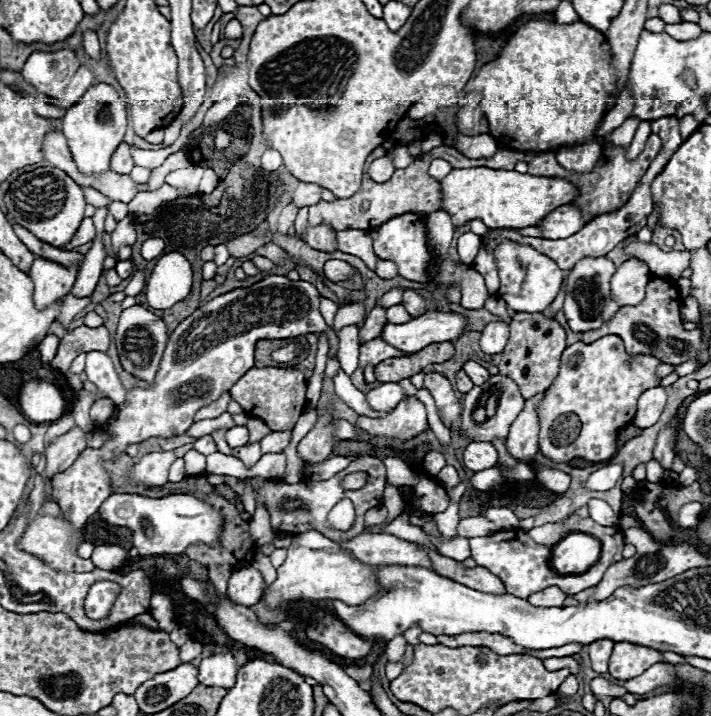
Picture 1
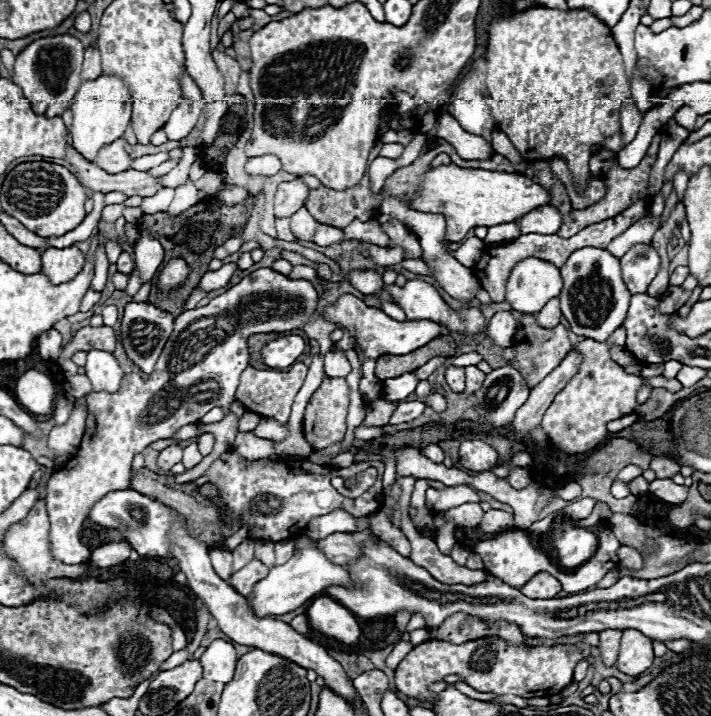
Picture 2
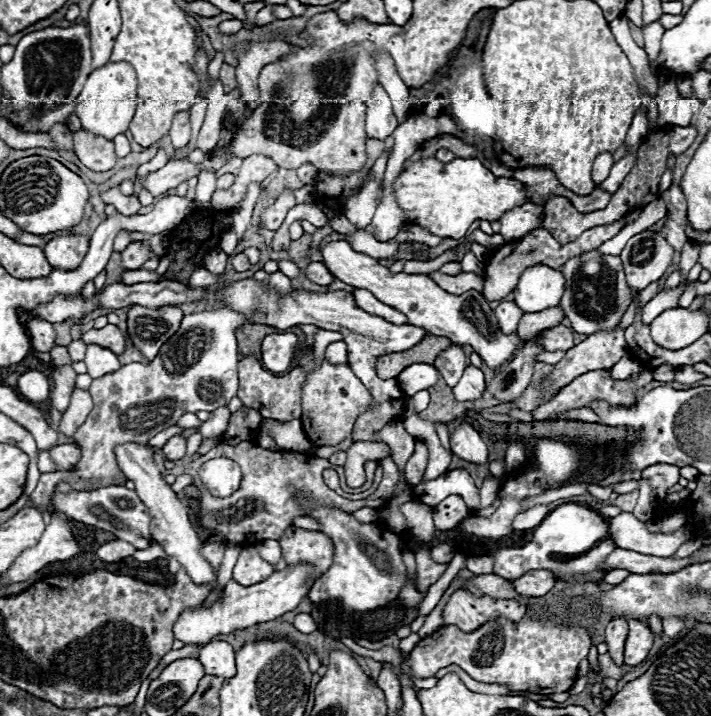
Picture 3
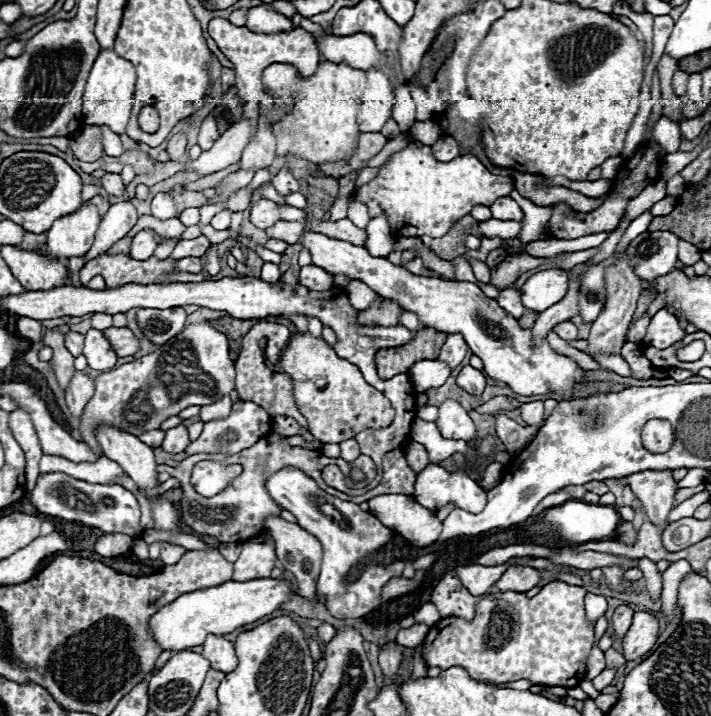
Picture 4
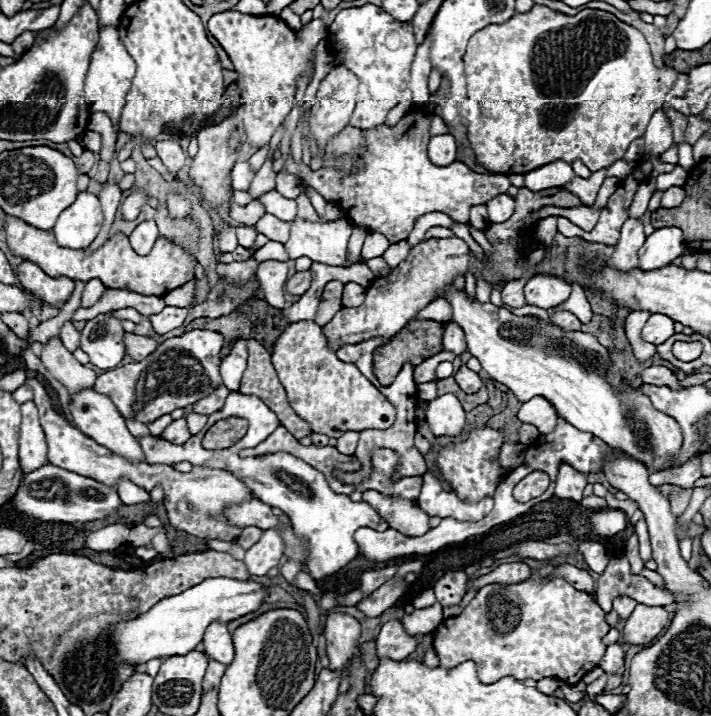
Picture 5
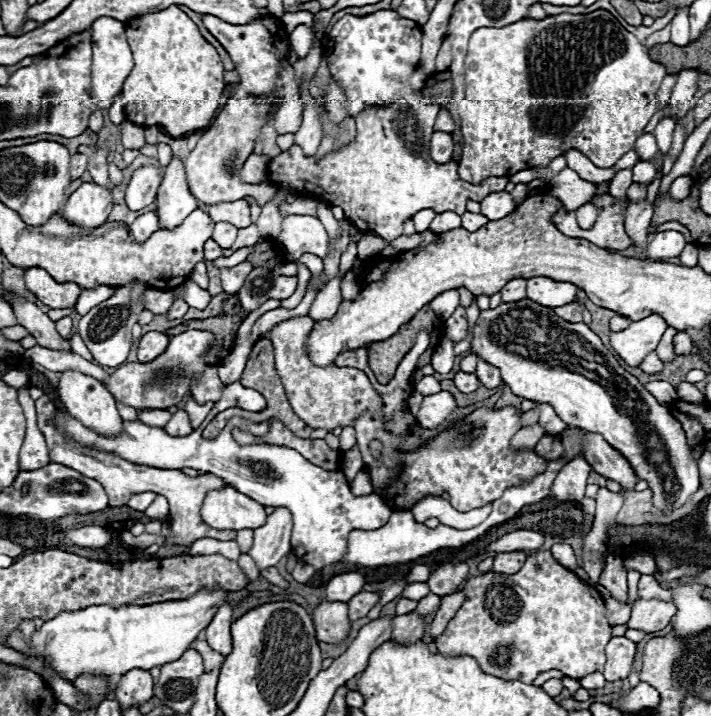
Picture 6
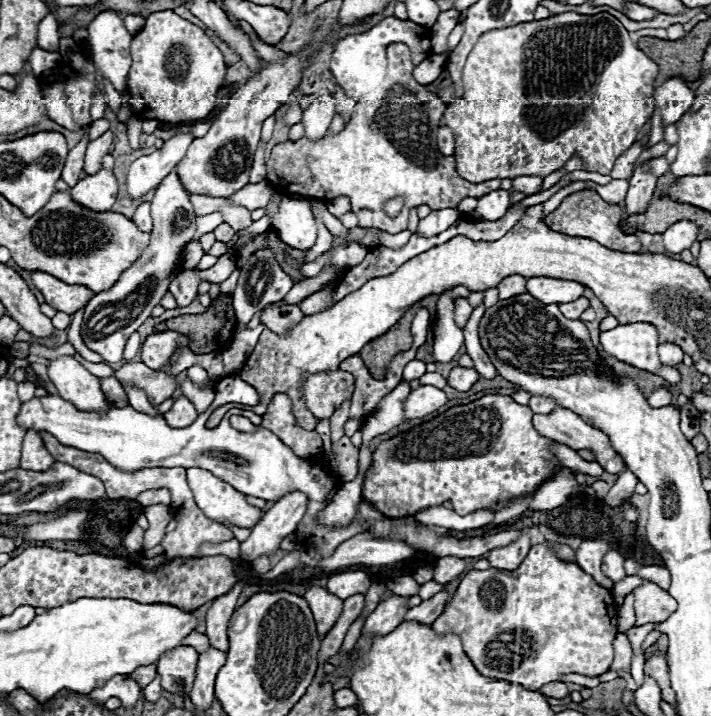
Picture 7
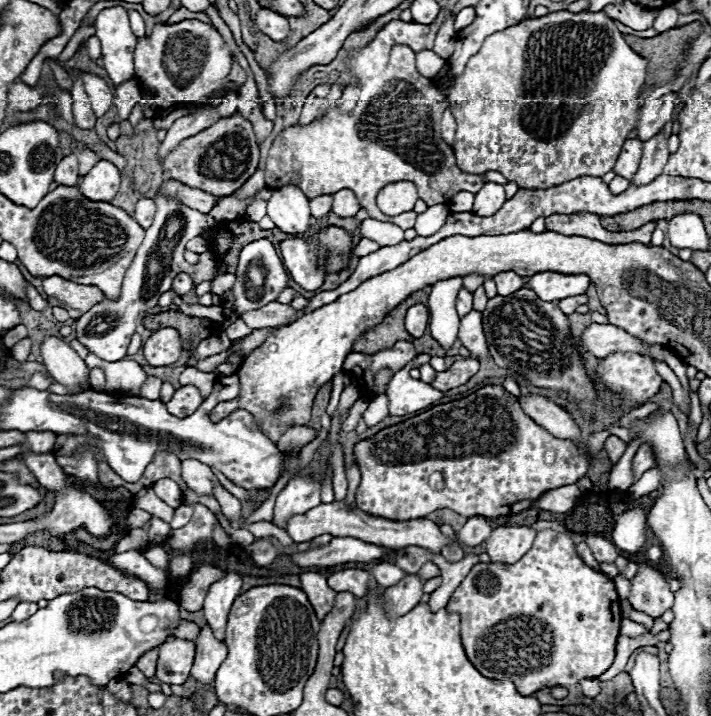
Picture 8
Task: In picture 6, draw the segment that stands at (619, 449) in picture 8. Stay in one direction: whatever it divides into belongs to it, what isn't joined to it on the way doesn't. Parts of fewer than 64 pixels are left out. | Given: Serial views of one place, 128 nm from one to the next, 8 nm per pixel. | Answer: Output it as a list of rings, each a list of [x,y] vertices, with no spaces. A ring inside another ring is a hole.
[[[532,424],[532,426],[526,426],[526,428],[522,428],[520,432],[516,432],[516,436],[512,438],[512,446],[514,446],[514,448],[534,448],[536,442],[538,442],[542,436],[546,436],[544,426]],[[584,430],[580,432],[584,434],[582,438],[584,456],[594,468],[594,472],[602,474],[604,478],[616,480],[624,490],[634,490],[638,478],[628,460],[624,460],[624,456],[620,456],[620,452],[616,452],[602,436],[596,436],[596,432],[584,432]]]

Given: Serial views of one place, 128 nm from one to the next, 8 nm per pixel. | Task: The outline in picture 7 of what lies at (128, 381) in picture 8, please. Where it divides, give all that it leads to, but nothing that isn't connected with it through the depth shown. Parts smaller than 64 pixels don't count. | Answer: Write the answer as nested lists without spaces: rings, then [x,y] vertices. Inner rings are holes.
[[[78,310],[78,312],[74,314],[74,320],[72,320],[70,330],[68,330],[68,342],[76,348],[76,352],[78,352],[84,360],[94,362],[94,364],[104,364],[104,360],[100,360],[100,356],[96,356],[96,352],[92,352],[92,350],[88,350],[88,348],[84,346],[84,342],[82,342],[82,338],[80,338],[80,326],[82,326],[82,310]],[[122,384],[122,386],[124,386],[124,390],[126,390],[126,394],[128,394],[128,402],[130,402],[138,412],[158,414],[158,412],[154,410],[154,406],[148,402],[148,398],[146,398],[146,392],[144,392],[144,390],[140,390],[140,388],[132,386],[132,384]]]

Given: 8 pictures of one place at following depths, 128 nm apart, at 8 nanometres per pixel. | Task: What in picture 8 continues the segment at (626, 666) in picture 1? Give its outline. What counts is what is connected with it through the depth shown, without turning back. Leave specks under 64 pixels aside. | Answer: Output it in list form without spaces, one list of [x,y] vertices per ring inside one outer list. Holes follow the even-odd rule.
[[[640,564],[638,574],[630,580],[630,596],[634,610],[646,612],[652,618],[662,616],[674,604],[668,578],[650,564]]]

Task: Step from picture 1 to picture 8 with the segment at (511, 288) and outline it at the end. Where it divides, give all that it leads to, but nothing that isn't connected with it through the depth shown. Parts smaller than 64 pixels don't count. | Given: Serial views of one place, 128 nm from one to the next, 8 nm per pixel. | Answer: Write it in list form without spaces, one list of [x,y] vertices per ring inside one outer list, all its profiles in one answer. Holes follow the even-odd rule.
[[[540,272],[530,278],[530,290],[534,290],[544,302],[556,302],[568,296],[584,294],[590,286],[590,278],[584,274],[560,274]]]

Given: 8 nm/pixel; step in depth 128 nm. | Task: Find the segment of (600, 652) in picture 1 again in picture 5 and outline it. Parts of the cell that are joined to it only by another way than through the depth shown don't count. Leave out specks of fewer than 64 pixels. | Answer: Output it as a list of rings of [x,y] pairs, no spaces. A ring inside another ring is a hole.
[[[618,596],[618,598],[614,598],[614,610],[622,616],[622,620],[626,620],[626,618],[632,614],[632,608],[634,608],[636,604],[638,604],[638,602],[632,600],[632,598],[628,598],[628,596]]]

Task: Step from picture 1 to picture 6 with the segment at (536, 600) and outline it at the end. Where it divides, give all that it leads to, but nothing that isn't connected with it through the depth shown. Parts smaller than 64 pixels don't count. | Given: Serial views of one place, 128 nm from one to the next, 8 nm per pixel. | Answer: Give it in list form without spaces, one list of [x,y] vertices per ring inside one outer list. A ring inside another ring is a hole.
[[[502,552],[494,556],[492,572],[500,574],[516,574],[526,562],[526,552]],[[454,592],[452,596],[442,598],[442,604],[440,604],[440,608],[438,608],[438,612],[430,624],[430,636],[432,638],[436,638],[444,632],[448,620],[452,620],[452,616],[458,612],[462,602],[464,602],[464,592]]]

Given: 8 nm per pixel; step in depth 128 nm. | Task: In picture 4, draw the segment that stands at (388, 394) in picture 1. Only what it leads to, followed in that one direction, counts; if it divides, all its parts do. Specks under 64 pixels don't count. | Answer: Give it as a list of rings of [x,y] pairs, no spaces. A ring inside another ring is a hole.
[[[420,360],[408,370],[408,376],[414,384],[414,390],[424,392],[442,386],[450,376],[450,368],[440,360]]]

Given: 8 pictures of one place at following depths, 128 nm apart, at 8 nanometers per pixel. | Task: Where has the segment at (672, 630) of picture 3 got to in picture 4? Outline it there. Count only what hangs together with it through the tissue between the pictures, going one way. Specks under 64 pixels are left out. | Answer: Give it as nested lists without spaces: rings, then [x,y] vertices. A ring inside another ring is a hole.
[[[676,560],[668,566],[668,570],[662,574],[664,578],[664,588],[662,588],[662,614],[666,616],[666,622],[672,618],[672,612],[676,608],[676,594],[678,594],[678,584],[688,574],[692,568],[686,560]]]

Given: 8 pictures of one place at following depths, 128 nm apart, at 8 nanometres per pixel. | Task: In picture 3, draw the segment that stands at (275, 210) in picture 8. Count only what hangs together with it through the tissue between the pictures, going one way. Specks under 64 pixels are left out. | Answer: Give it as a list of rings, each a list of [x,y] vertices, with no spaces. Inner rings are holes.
[[[344,240],[328,242],[326,246],[320,248],[322,262],[326,268],[342,282],[354,286],[354,288],[364,288],[370,290],[378,300],[384,304],[404,312],[410,320],[410,324],[416,324],[430,334],[436,336],[446,336],[454,344],[470,344],[474,352],[486,362],[488,368],[498,370],[506,362],[512,360],[514,352],[520,346],[520,338],[516,334],[504,334],[500,332],[498,320],[494,316],[494,310],[488,306],[488,300],[476,292],[468,290],[464,294],[450,294],[442,290],[430,276],[426,274],[392,274],[388,266],[382,266],[376,258],[352,250],[352,246]]]

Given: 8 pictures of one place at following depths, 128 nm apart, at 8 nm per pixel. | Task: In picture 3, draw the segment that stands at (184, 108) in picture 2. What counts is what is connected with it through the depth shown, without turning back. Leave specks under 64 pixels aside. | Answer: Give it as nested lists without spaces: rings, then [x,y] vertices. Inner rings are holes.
[[[180,112],[174,116],[172,126],[170,126],[170,138],[174,148],[182,148],[190,140],[190,112]]]

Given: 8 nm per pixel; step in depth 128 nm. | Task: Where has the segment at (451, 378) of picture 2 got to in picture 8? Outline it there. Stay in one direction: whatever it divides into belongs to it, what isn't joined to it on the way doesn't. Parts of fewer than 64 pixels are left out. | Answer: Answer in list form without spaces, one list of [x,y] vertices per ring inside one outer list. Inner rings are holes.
[[[462,288],[458,292],[458,302],[456,302],[456,308],[458,308],[458,314],[464,316],[472,310],[472,292],[468,292],[466,288]]]

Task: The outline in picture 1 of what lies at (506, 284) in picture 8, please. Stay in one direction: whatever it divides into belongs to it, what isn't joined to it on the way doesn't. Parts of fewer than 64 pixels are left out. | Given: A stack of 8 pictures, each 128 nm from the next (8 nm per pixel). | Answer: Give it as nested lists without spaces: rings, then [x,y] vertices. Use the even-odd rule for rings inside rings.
[[[502,320],[490,322],[482,330],[480,346],[486,354],[500,354],[508,342],[508,336],[510,336],[510,326],[506,322],[502,322]]]

